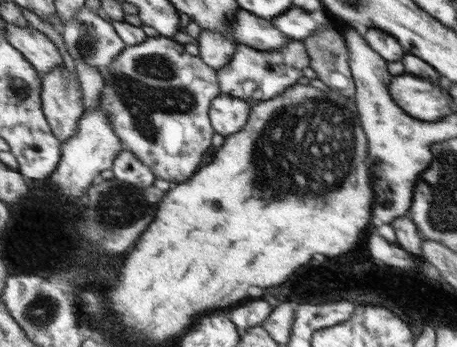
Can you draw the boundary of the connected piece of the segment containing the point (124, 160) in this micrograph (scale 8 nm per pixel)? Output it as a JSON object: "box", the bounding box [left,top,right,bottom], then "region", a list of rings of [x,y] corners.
{"box":[113,150,156,187],"region":[[[124,150],[116,159],[113,169],[115,177],[142,187],[150,187],[156,182],[156,173],[144,163],[135,152]]]}

